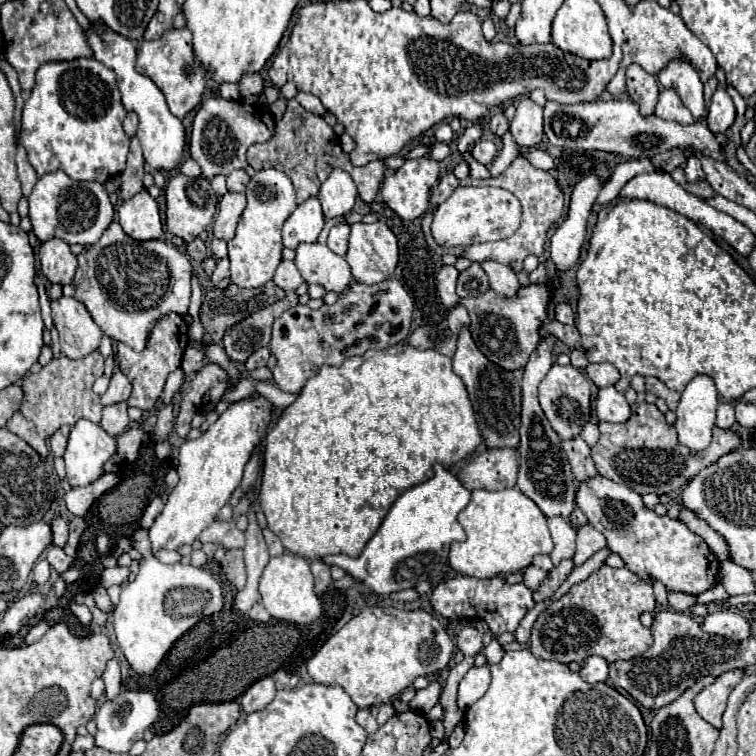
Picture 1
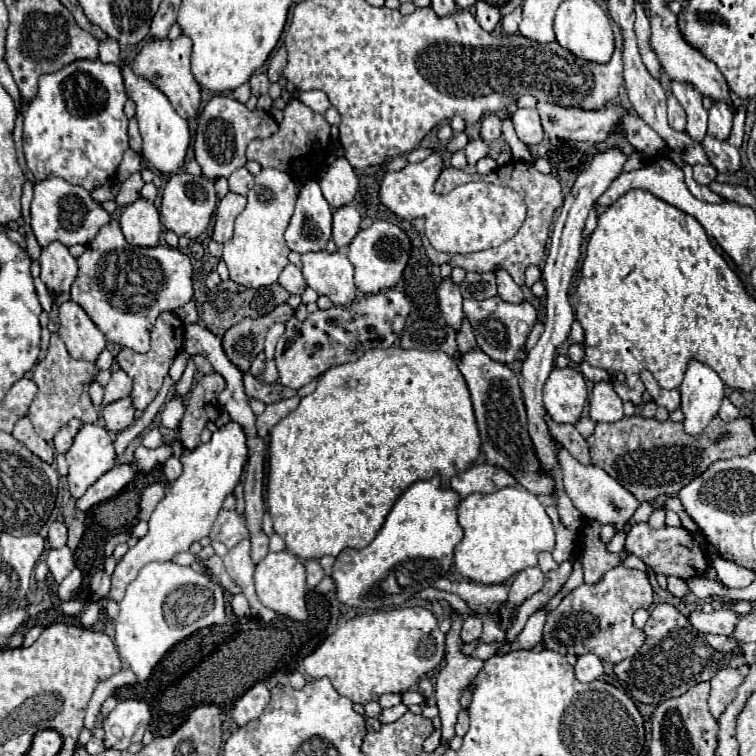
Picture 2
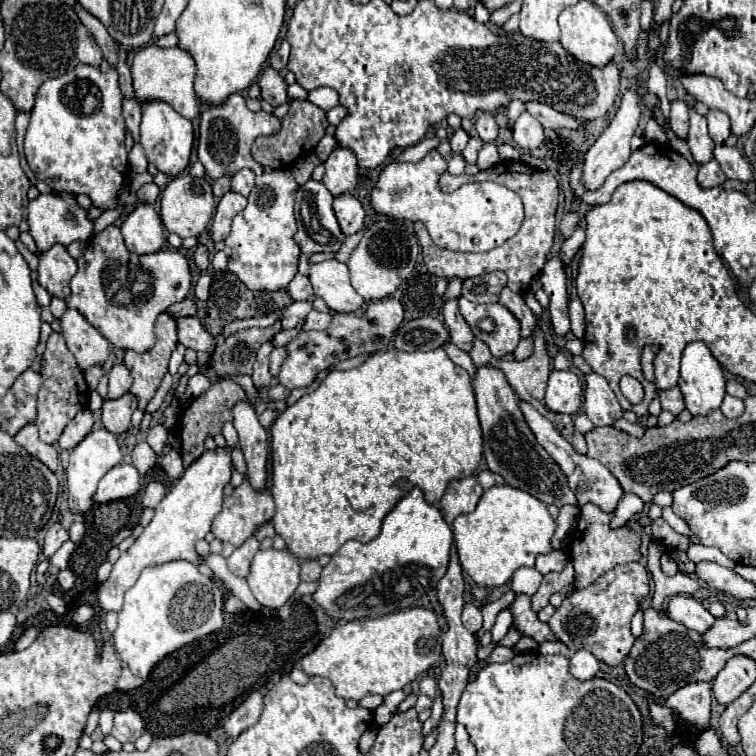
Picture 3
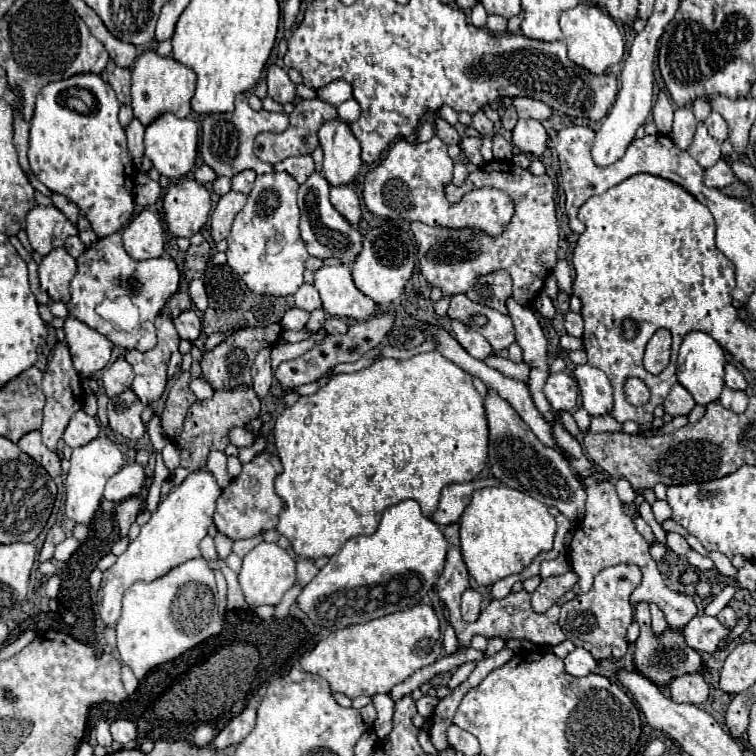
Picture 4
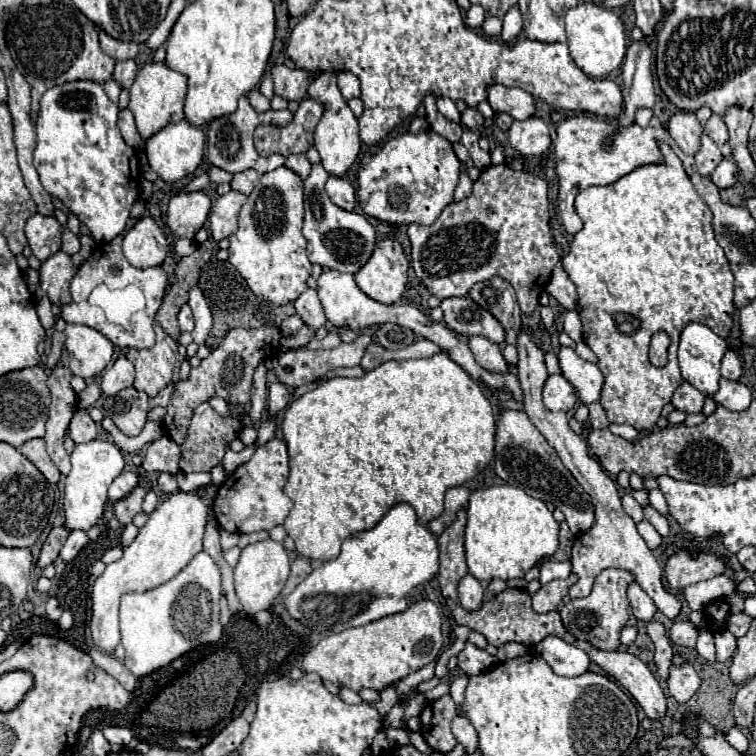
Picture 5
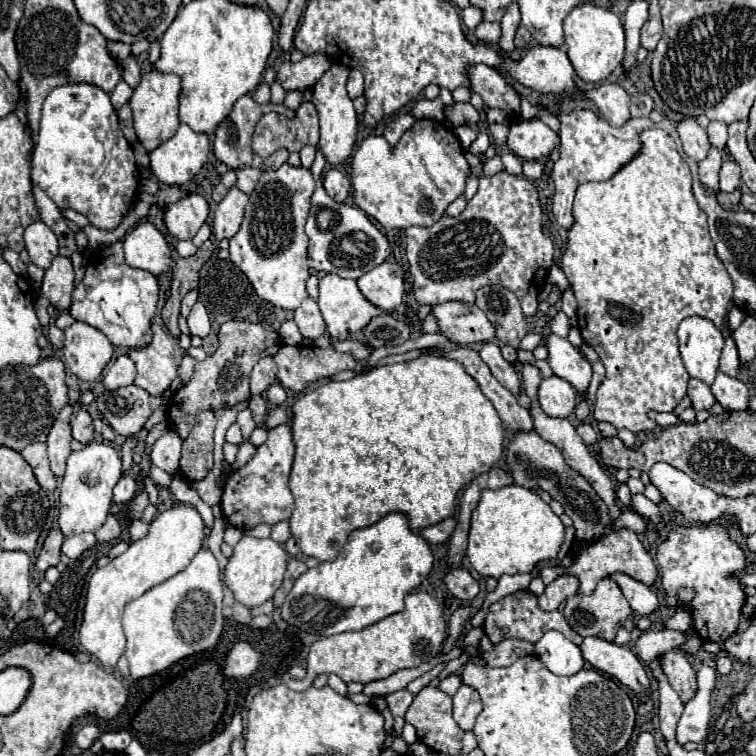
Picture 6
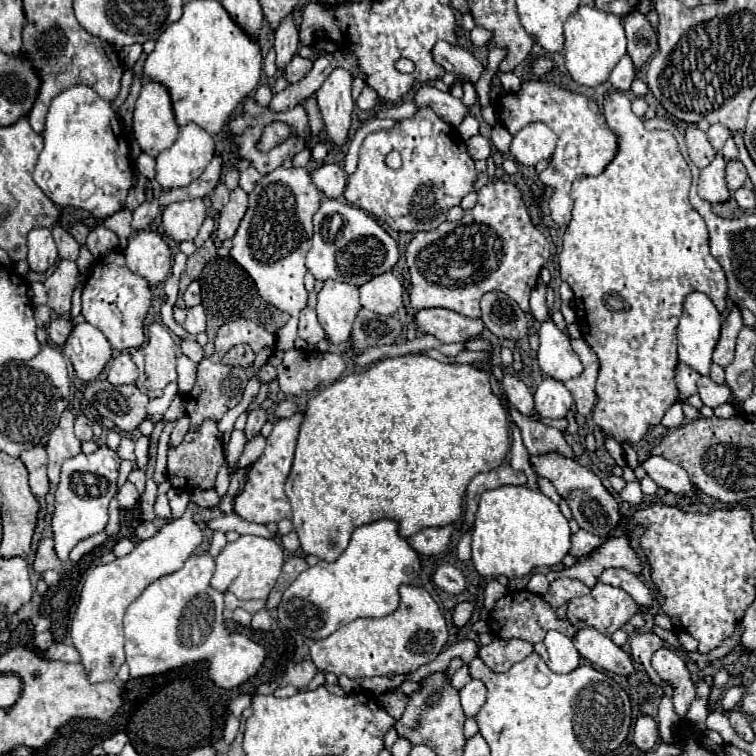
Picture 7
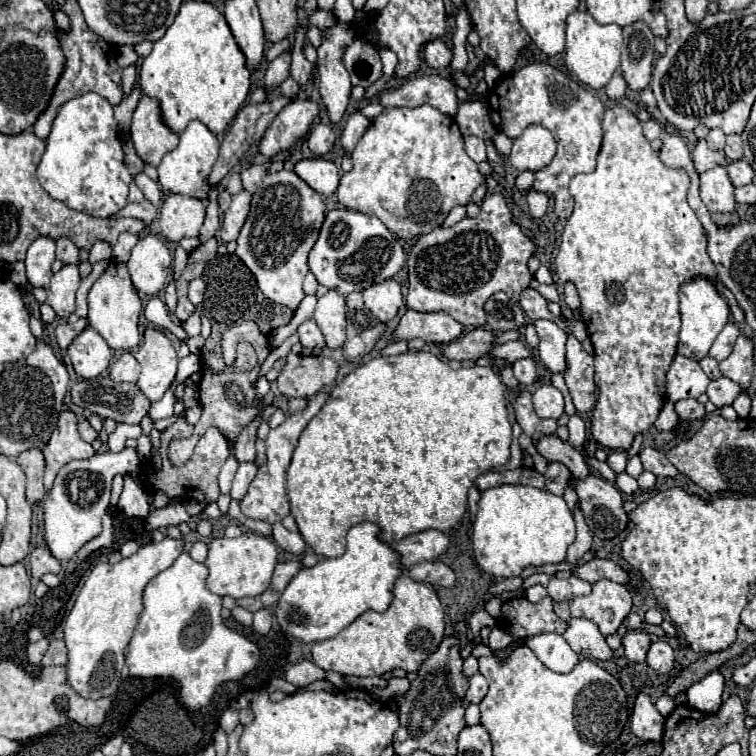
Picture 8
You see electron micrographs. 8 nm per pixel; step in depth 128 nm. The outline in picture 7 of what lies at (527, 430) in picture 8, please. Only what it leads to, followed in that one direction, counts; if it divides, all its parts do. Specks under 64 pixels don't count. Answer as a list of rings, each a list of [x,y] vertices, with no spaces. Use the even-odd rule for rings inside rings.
[[[504,374],[504,390],[508,394],[510,404],[520,412],[526,414],[532,420],[538,420],[540,416],[536,414],[532,406],[532,392],[526,388],[526,384],[516,376],[516,374]]]

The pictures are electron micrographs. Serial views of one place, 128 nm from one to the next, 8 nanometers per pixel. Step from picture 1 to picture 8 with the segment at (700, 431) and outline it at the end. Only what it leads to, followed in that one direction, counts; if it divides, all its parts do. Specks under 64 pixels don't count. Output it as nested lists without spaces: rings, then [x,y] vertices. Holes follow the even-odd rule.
[[[694,276],[690,282],[680,286],[680,314],[682,314],[682,328],[680,328],[678,354],[700,360],[702,356],[708,354],[712,342],[720,334],[720,330],[726,326],[730,308],[708,278]]]

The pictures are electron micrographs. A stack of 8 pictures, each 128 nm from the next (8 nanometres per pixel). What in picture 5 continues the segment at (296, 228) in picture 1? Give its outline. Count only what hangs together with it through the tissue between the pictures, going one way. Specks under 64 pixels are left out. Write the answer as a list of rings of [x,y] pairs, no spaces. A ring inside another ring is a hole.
[[[312,164],[310,176],[304,180],[304,236],[308,240],[308,260],[312,264],[320,264],[322,268],[332,268],[338,272],[356,274],[374,252],[376,246],[376,230],[374,226],[358,212],[348,212],[338,208],[330,202],[324,182],[328,180],[328,172],[322,168],[322,164]]]

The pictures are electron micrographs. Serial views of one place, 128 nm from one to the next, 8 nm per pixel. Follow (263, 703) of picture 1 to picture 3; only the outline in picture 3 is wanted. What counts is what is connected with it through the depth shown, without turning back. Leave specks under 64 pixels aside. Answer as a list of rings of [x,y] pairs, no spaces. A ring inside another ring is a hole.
[[[252,692],[248,696],[248,700],[238,706],[224,722],[224,732],[230,738],[236,738],[238,734],[242,734],[244,730],[248,730],[250,726],[254,726],[262,714],[262,696],[258,692]]]

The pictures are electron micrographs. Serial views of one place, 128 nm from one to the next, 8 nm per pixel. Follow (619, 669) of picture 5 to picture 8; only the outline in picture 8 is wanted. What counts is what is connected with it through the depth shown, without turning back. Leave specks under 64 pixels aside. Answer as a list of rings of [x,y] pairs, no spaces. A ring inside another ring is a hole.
[[[572,618],[562,636],[570,644],[570,648],[580,656],[586,656],[592,660],[610,660],[612,658],[612,650],[606,644],[604,636],[600,634],[598,626],[586,618]]]

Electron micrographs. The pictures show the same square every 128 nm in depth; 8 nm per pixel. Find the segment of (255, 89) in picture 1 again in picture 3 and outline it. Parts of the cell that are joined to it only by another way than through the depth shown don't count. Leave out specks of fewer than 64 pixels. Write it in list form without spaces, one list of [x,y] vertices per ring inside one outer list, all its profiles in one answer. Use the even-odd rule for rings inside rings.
[[[266,68],[258,80],[260,88],[262,88],[262,98],[266,102],[270,102],[272,106],[280,106],[284,102],[288,102],[288,94],[286,94],[286,88],[288,84],[284,82],[282,74],[276,72],[274,68]]]

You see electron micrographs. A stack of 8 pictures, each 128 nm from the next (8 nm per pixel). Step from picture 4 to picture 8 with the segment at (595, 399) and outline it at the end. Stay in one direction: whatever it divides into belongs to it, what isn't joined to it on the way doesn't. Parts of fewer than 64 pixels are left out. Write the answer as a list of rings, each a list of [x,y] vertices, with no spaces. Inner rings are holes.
[[[534,320],[540,346],[538,346],[538,358],[540,362],[554,374],[562,374],[566,370],[566,332],[552,320]]]

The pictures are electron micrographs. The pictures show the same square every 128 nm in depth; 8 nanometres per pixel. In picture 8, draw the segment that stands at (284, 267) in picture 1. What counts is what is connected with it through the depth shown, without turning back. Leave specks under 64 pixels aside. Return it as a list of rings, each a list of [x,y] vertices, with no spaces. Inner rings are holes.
[[[306,320],[300,328],[298,328],[298,334],[300,334],[300,344],[304,348],[324,348],[324,336],[320,332],[320,328],[316,326],[314,320]]]

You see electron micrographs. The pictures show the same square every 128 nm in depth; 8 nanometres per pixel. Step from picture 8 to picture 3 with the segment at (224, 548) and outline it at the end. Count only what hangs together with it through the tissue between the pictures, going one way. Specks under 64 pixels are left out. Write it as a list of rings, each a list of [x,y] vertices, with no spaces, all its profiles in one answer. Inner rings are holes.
[[[258,550],[246,582],[254,598],[266,608],[280,608],[300,584],[300,562],[288,550]]]

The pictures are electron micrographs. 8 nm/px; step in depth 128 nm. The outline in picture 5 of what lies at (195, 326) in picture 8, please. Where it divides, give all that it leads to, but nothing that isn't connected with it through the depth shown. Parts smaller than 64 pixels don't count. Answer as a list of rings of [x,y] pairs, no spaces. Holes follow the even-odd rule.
[[[192,288],[190,290],[190,300],[188,300],[188,306],[192,308],[192,314],[194,314],[194,330],[192,330],[192,336],[194,336],[194,342],[196,344],[204,344],[204,340],[208,338],[208,332],[212,330],[212,314],[210,314],[210,308],[200,292],[200,288]]]

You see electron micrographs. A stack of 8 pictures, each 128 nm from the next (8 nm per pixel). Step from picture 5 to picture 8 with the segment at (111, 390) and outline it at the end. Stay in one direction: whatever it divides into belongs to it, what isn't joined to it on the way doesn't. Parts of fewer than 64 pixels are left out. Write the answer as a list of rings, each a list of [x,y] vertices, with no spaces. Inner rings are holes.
[[[122,352],[112,364],[110,362],[108,374],[116,382],[130,382],[130,384],[136,384],[138,386],[137,380],[140,376],[138,360],[130,352]]]

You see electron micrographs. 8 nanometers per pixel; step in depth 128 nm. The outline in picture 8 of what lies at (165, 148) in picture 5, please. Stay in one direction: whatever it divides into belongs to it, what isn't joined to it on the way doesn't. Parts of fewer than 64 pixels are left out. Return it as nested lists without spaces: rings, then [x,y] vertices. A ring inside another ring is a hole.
[[[192,120],[188,124],[188,128],[180,134],[180,144],[164,156],[164,160],[158,166],[158,176],[160,176],[160,184],[166,192],[174,192],[174,194],[182,194],[182,196],[190,196],[190,198],[208,198],[210,192],[210,184],[208,184],[208,176],[210,170],[218,158],[218,138],[214,132],[210,132],[202,122]]]

